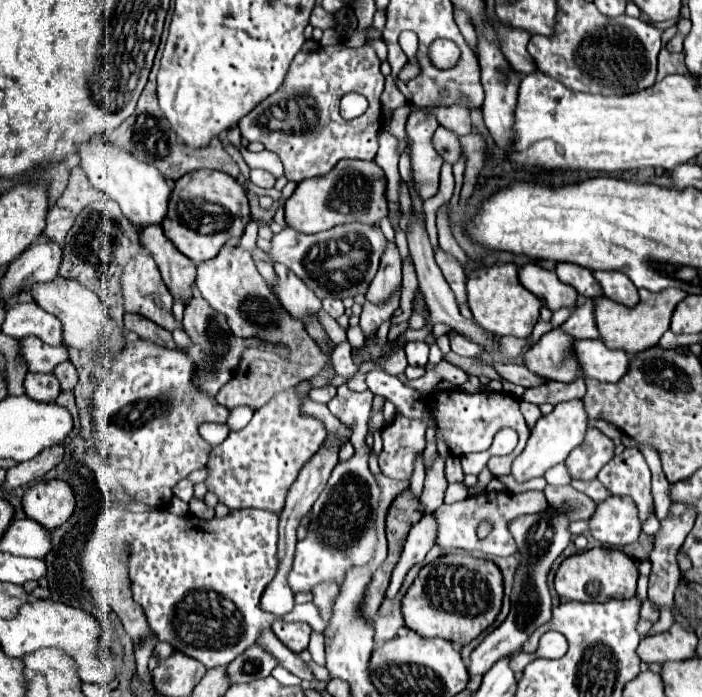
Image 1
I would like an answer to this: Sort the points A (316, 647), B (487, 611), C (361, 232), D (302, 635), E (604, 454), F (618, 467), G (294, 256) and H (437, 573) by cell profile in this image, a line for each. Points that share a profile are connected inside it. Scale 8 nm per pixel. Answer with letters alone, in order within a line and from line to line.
A
B H
C G
D
E
F

